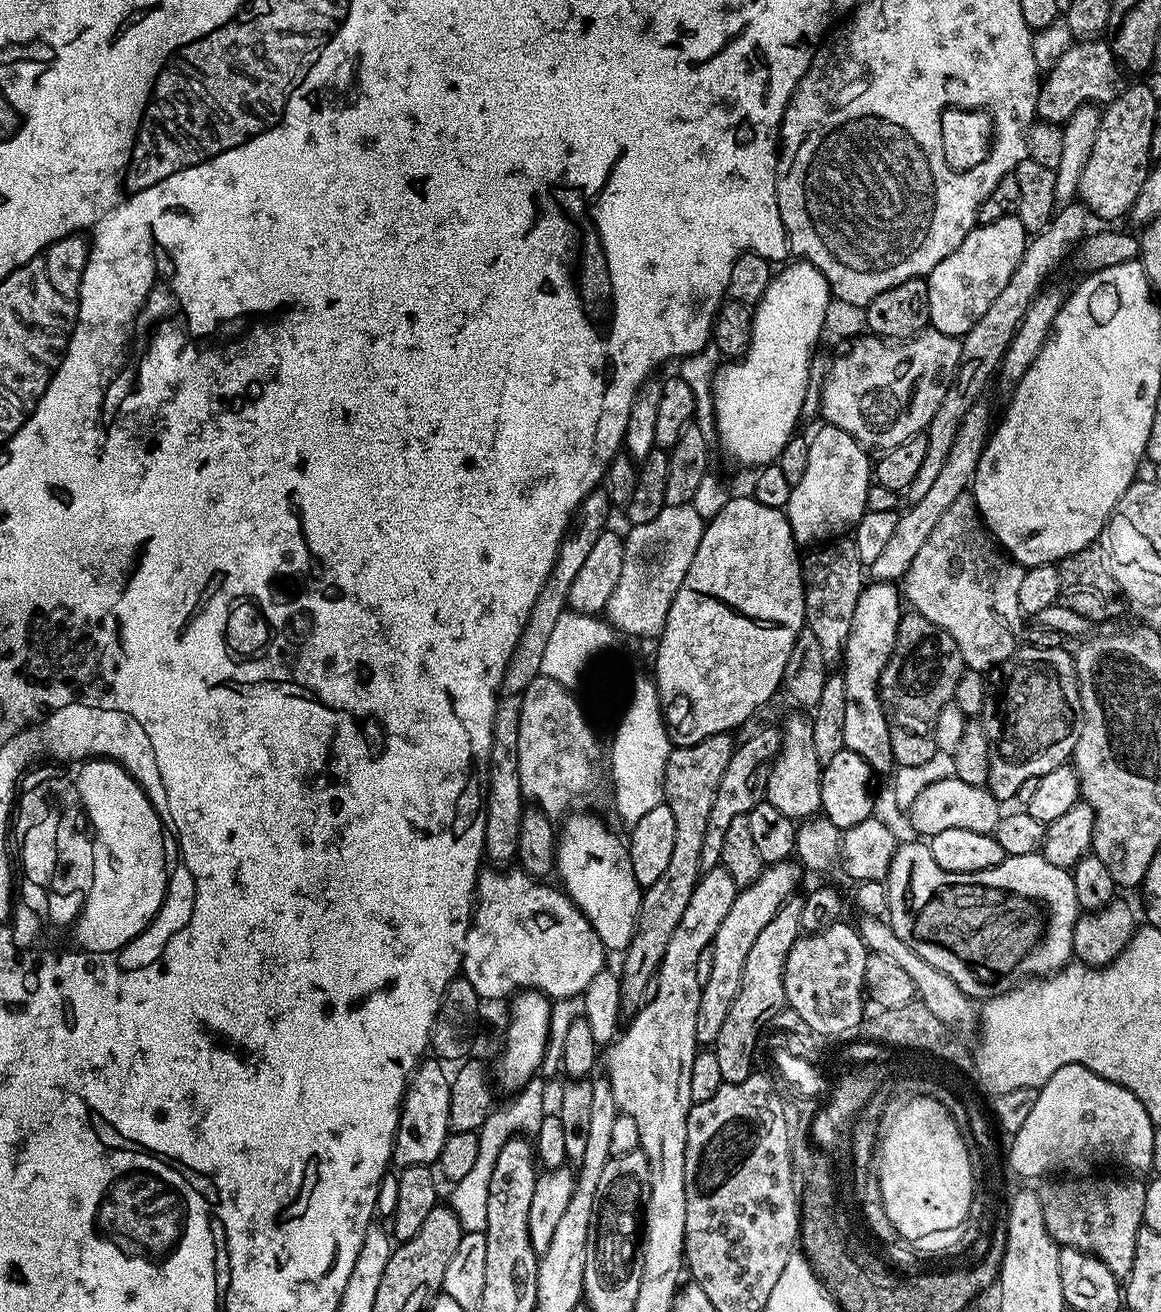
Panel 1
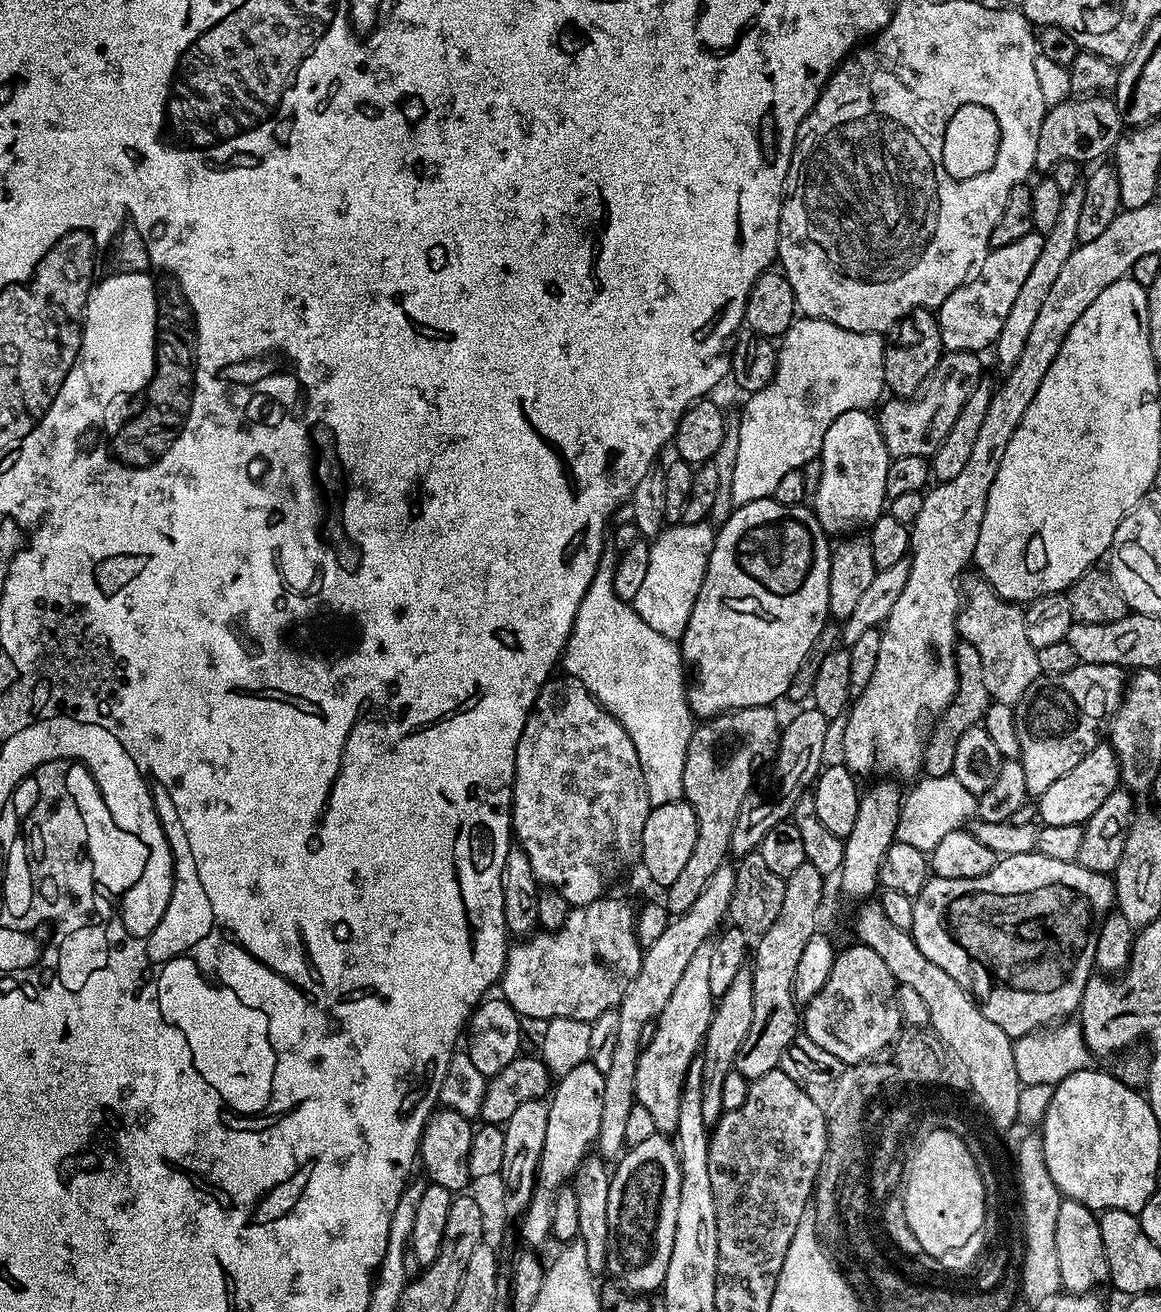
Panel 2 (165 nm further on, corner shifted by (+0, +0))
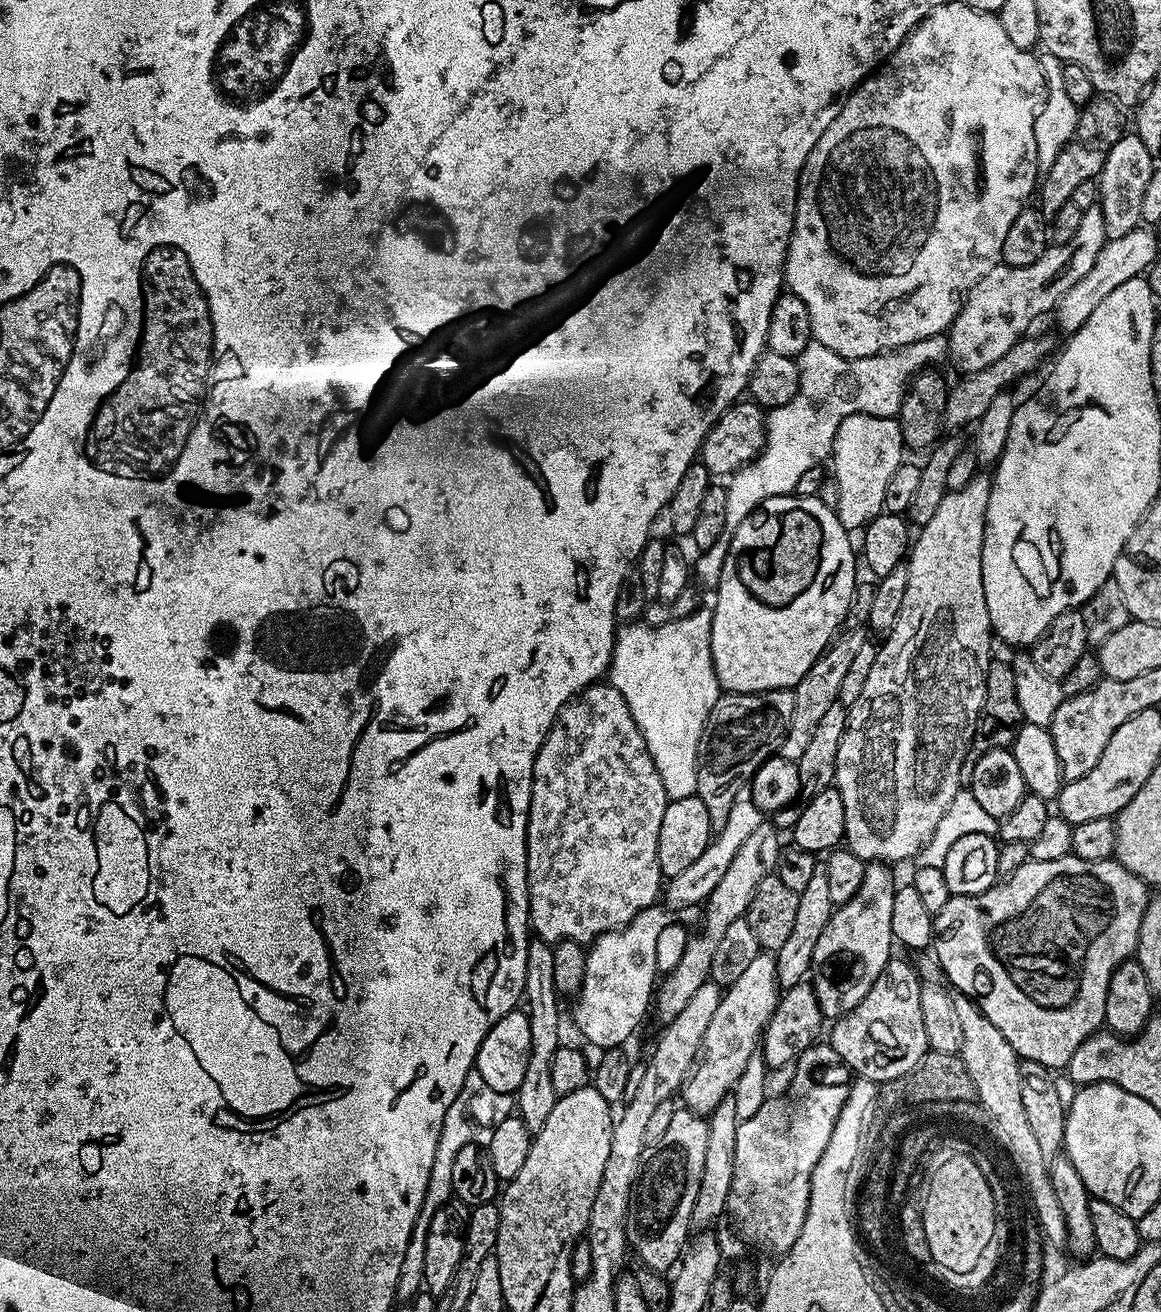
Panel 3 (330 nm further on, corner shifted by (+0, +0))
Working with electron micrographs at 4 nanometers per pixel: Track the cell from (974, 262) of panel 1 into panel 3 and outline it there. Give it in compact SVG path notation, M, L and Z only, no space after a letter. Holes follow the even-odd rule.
M1099 203L1090 206L1084 212L1082 226L1078 226L1078 234L1065 244L1052 244L1038 258L1038 262L1030 266L1010 266L997 264L982 282L978 282L968 293L962 310L948 329L947 359L961 368L961 373L971 374L978 370L986 370L990 362L998 362L1019 340L1029 335L1032 323L1039 316L1053 311L1063 296L1071 290L1098 262L1098 254L1106 241L1106 218L1102 216Z

